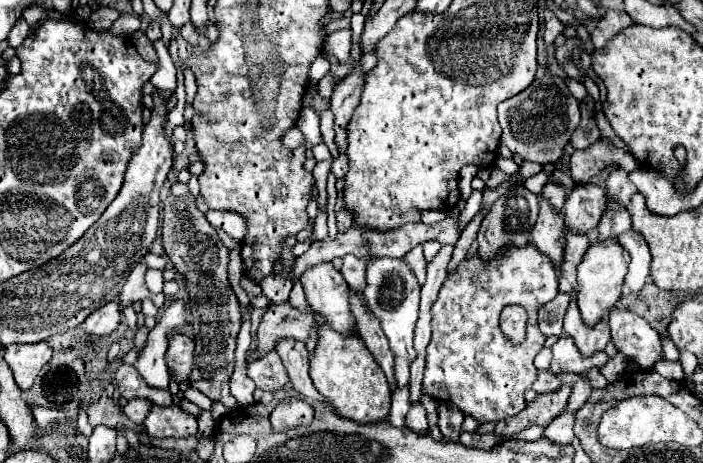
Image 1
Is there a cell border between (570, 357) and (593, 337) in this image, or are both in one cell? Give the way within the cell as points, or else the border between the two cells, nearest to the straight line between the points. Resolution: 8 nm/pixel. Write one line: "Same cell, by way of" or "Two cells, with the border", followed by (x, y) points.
Two cells, with the border (563, 334), (572, 338), (576, 349), (579, 349), (579, 352), (584, 357), (591, 357), (593, 354), (605, 351)

